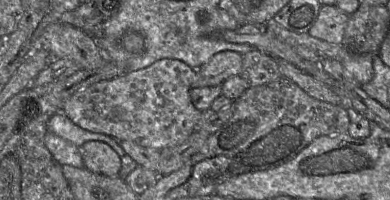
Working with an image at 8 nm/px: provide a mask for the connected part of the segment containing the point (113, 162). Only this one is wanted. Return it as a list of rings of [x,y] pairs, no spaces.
[[[90,141],[81,147],[81,151],[87,170],[108,177],[118,177],[121,158],[108,144]]]

